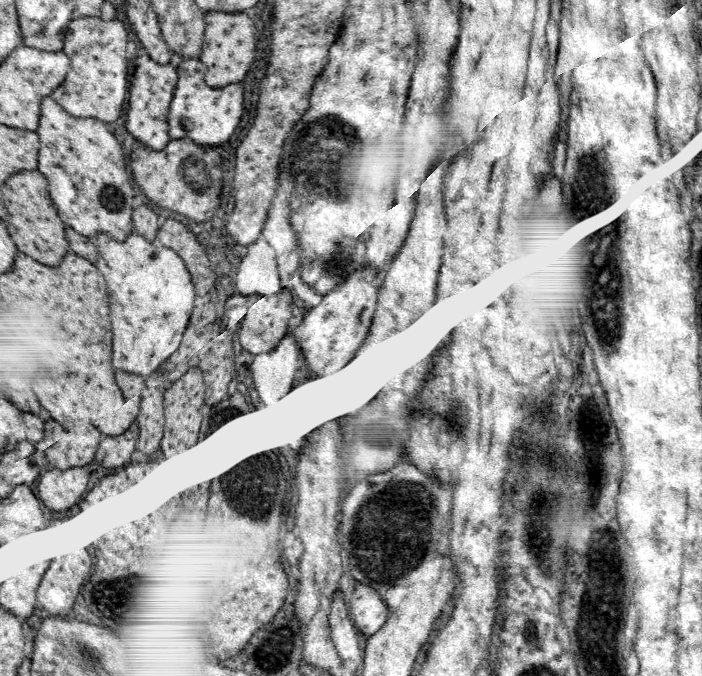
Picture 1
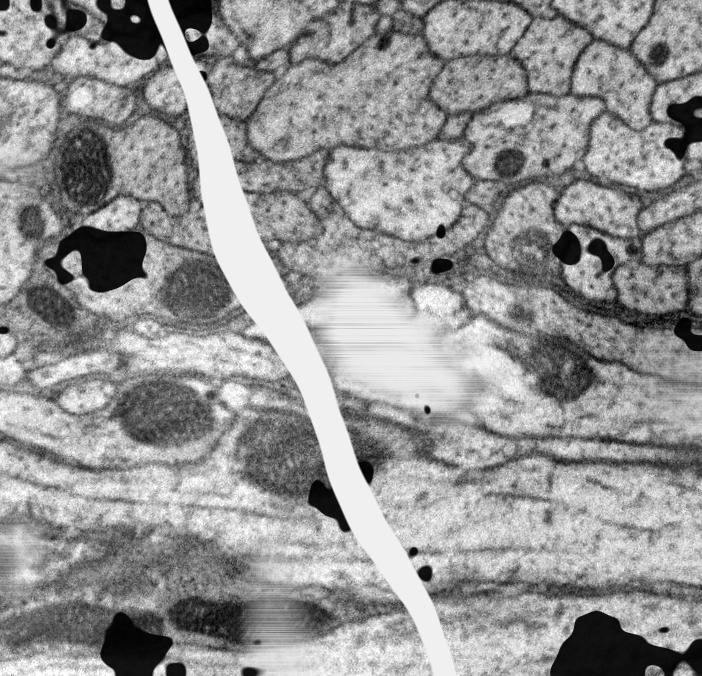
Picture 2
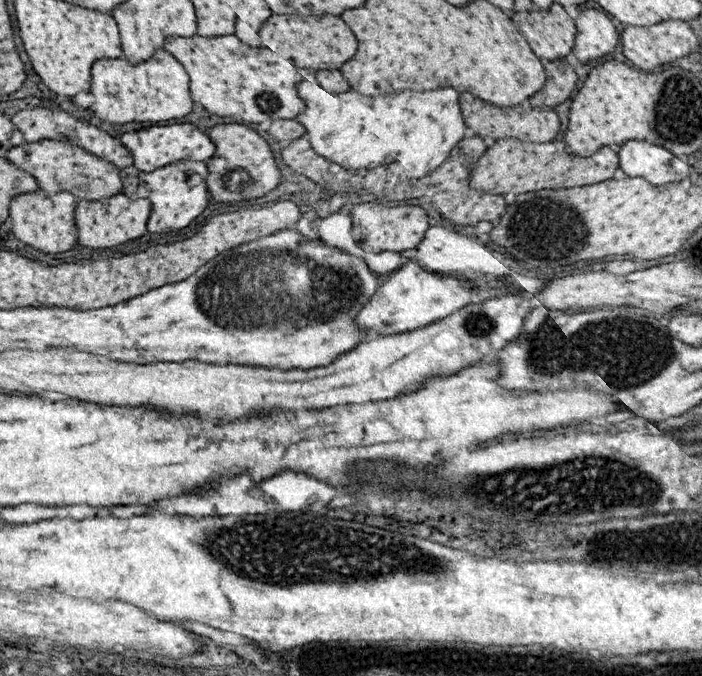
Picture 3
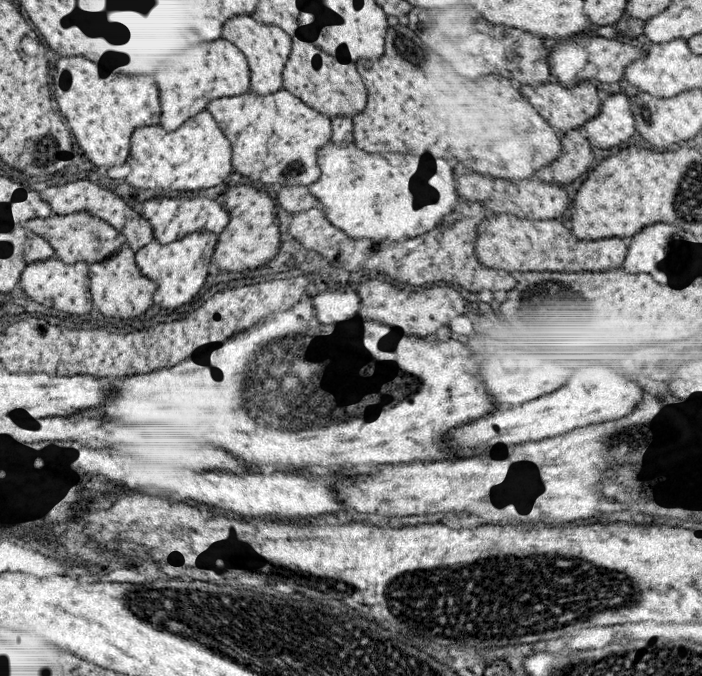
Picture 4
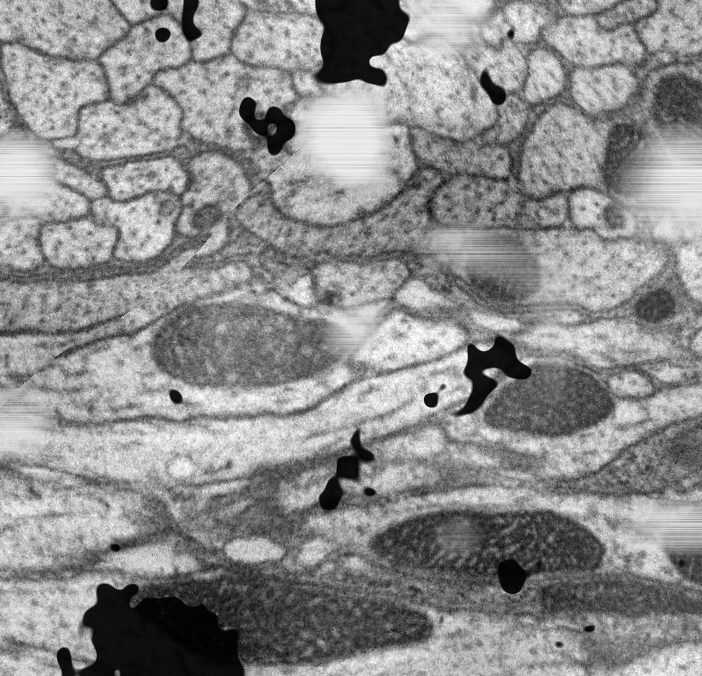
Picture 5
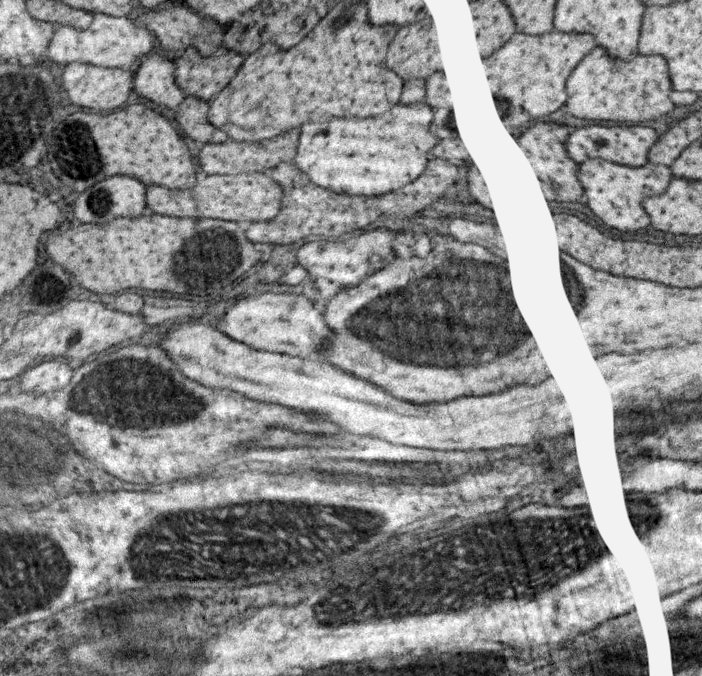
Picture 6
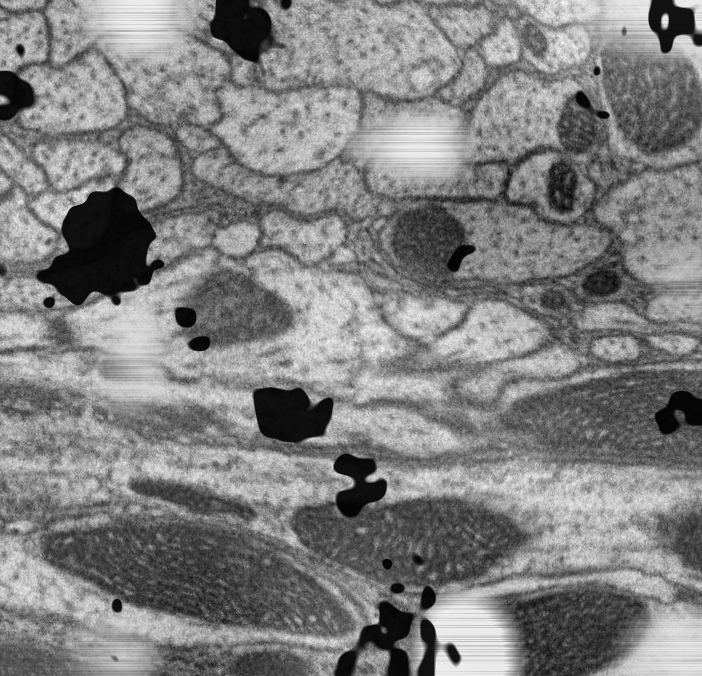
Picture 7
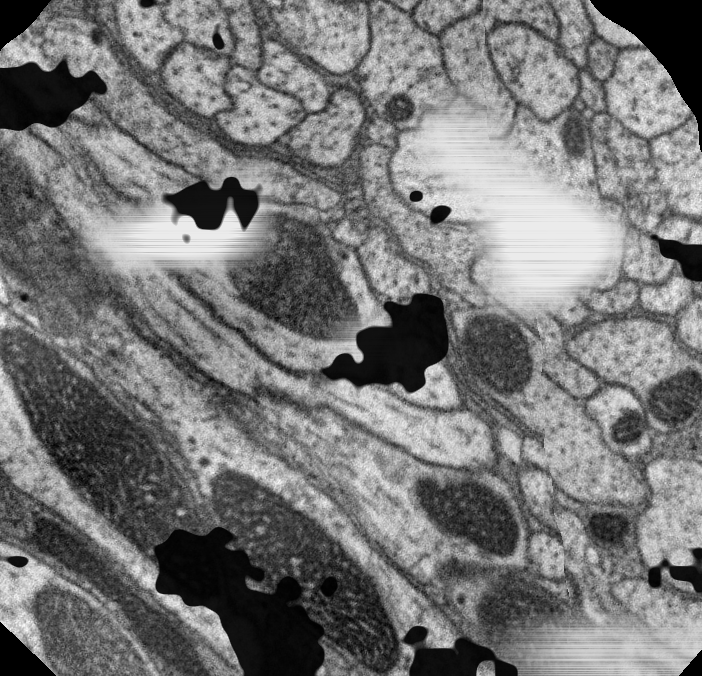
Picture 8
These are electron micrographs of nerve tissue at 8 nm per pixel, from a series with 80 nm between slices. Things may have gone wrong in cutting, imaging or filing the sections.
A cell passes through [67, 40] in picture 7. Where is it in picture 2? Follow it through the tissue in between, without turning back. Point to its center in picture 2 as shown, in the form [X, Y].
[601, 71]

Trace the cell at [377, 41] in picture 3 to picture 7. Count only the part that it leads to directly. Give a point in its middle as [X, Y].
[327, 34]

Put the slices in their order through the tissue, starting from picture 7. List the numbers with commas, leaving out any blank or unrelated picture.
7, 4, 8, 6, 5, 3, 1, 2

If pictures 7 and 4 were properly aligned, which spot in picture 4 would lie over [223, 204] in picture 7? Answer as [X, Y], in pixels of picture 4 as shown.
[312, 267]

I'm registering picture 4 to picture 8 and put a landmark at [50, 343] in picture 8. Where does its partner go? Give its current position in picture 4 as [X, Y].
[186, 586]

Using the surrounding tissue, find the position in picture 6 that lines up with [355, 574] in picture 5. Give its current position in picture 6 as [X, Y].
[382, 542]

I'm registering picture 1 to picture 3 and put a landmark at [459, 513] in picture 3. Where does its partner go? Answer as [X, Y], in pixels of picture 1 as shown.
[572, 411]

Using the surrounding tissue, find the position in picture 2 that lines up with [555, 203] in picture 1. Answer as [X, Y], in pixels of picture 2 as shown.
[507, 577]

